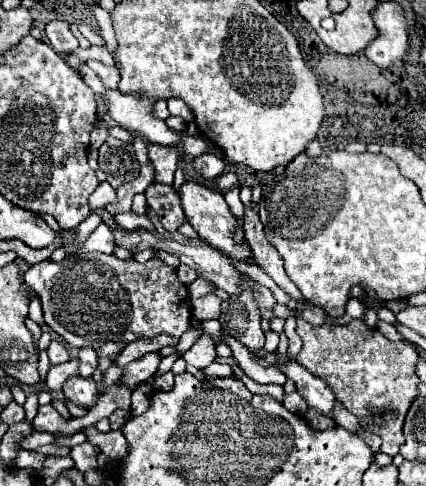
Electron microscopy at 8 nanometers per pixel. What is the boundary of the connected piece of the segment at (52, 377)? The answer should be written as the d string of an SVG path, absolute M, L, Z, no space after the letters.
M70 359L68 363L64 365L56 365L56 367L50 367L48 371L48 377L46 377L46 385L50 391L60 391L60 387L64 387L66 379L70 375L78 375L78 367L80 367L80 359Z

